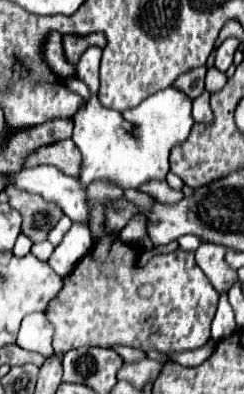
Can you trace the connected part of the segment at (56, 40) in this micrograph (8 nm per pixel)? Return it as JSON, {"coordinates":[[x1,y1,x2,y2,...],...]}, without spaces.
{"coordinates":[[52,32,44,44,44,58,48,62,48,66,58,74,58,76,76,76,76,68,72,64,68,64,68,60,64,60,64,50,60,44,62,36,58,32]]}

